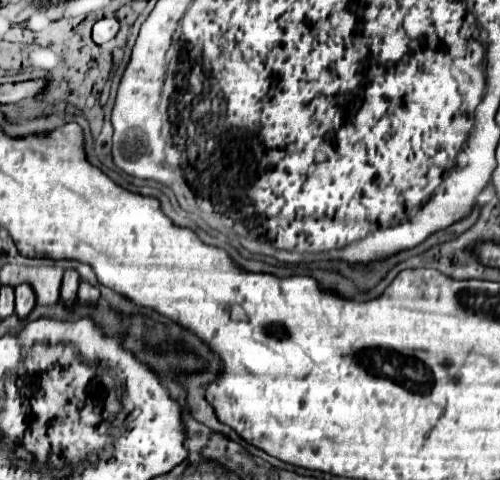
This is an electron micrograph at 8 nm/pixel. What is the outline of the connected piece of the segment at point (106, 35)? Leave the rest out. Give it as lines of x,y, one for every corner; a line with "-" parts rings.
103,18
103,20
99,20
95,26
93,26
93,40
97,42
97,44
107,44
107,42
111,42
115,36
117,36
117,32
119,32
119,20
117,18

